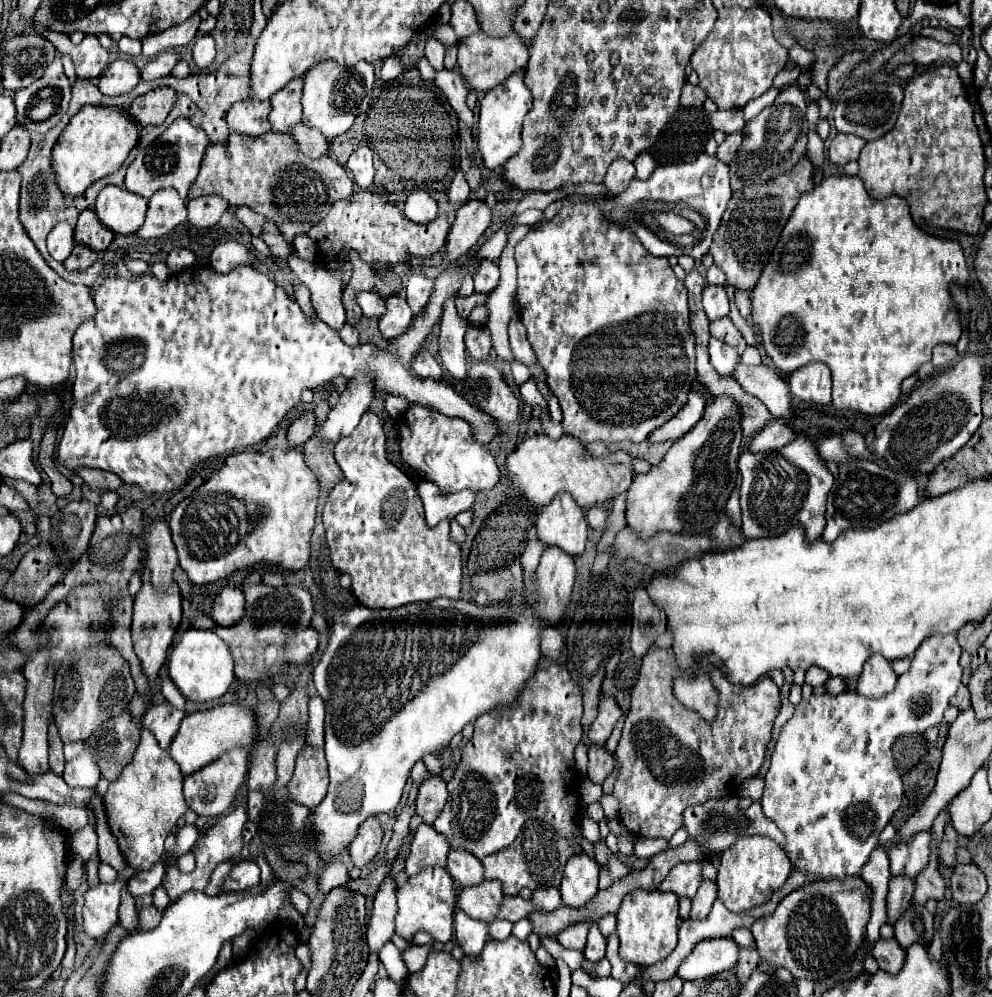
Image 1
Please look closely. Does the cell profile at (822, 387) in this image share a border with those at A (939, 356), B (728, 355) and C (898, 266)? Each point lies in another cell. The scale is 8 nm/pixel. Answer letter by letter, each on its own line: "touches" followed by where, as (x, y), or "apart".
A: apart
B: apart
C: touches (828, 369)

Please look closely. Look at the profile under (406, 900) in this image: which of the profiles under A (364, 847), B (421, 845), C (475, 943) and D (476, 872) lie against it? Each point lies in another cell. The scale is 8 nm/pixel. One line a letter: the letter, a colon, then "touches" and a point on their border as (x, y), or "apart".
A: apart
B: touches (425, 869)
C: touches (453, 925)
D: touches (451, 877)

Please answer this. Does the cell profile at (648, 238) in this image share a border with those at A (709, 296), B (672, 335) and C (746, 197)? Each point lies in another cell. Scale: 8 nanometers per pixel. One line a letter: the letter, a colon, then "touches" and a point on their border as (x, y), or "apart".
A: apart
B: touches (627, 232)
C: touches (720, 221)

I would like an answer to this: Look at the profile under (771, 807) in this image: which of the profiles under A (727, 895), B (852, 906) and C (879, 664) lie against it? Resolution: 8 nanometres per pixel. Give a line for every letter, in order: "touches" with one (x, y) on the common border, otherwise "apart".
A: touches (788, 858)
B: touches (838, 878)
C: touches (881, 695)

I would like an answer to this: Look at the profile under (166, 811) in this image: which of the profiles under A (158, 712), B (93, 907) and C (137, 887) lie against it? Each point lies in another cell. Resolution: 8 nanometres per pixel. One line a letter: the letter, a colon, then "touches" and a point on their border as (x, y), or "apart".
A: touches (154, 737)
B: touches (131, 867)
C: touches (150, 868)

